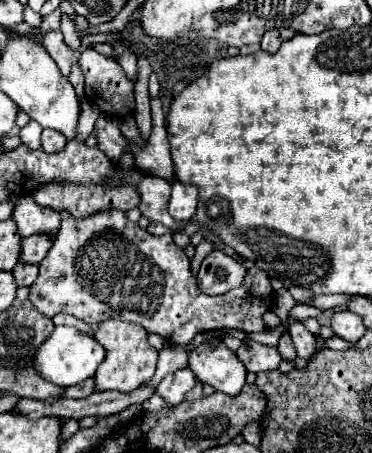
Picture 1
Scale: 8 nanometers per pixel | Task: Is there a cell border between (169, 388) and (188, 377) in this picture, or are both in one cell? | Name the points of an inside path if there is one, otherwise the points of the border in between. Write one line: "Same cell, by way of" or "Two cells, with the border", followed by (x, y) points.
Same cell, by way of (180, 388)

